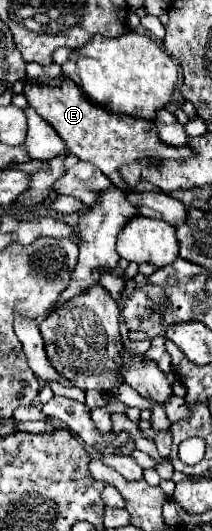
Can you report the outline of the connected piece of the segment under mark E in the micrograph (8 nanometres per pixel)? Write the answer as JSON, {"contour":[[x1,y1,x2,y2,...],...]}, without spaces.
{"contour":[[62,78,58,86,26,82,24,96,28,100,28,106,34,108,64,140,68,152,82,162,90,162,98,166,112,180,114,186,122,186,122,176,118,174,118,168,142,156,148,156,152,160,162,160,162,158,182,160,192,154,192,150,188,150,186,146,178,148,158,142,158,134,154,134,152,122,142,118,130,118,126,114,112,114,104,106,98,106,78,86,74,86,70,78]]}

